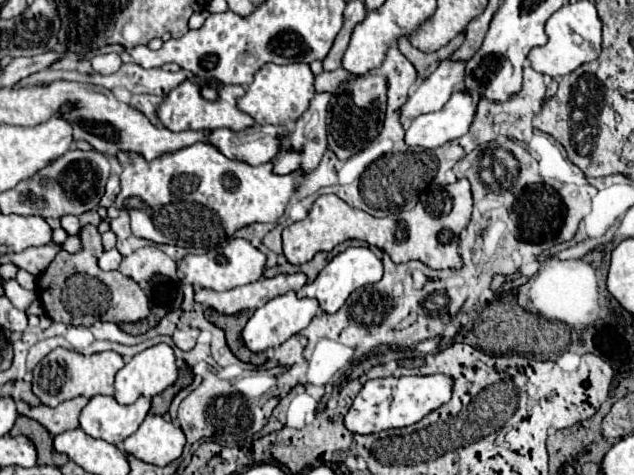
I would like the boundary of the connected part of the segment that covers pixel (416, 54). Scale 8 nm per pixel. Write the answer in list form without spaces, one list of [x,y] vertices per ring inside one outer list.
[[[460,33],[446,47],[442,47],[434,53],[422,53],[420,49],[414,49],[406,37],[400,37],[398,47],[400,47],[400,53],[414,65],[414,69],[418,71],[418,77],[426,79],[442,61],[446,61],[462,45],[462,41],[464,41],[464,33]]]

